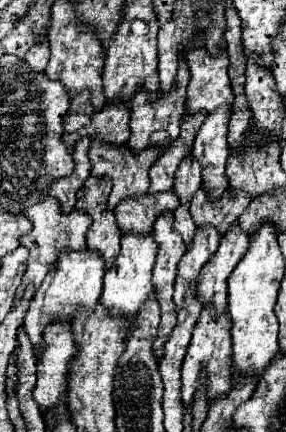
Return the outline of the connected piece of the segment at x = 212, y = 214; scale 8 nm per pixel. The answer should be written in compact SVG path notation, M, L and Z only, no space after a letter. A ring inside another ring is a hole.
M201 187L191 199L191 217L197 227L215 225L215 229L219 229L219 235L225 235L231 229L231 225L239 221L247 205L249 205L247 193L231 195L229 191L225 191L219 201L209 201Z

